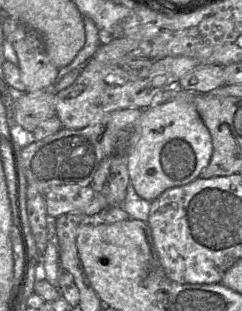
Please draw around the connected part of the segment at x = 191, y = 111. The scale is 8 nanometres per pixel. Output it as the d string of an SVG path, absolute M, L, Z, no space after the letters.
M171 100L142 109L140 136L128 154L129 179L139 197L153 202L169 188L194 181L213 154L212 138L194 104Z

